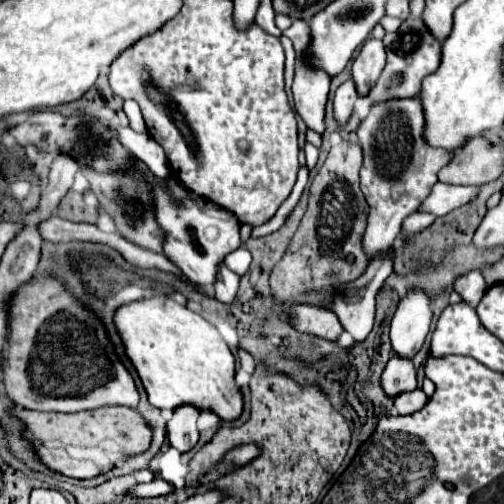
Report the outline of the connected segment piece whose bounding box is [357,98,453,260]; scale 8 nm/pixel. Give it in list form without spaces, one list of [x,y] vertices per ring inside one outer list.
[[[419,98],[387,102],[387,106],[371,106],[369,116],[359,126],[359,142],[363,148],[361,190],[371,208],[369,224],[363,234],[363,252],[369,260],[387,256],[399,236],[403,220],[419,208],[431,186],[437,182],[437,172],[451,160],[453,154],[431,148],[423,140],[423,110]]]

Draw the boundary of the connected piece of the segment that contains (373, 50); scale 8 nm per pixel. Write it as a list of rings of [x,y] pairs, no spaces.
[[[369,38],[357,58],[353,60],[353,80],[357,84],[359,96],[365,96],[367,90],[375,84],[375,78],[379,78],[381,70],[385,66],[385,48],[381,40]]]

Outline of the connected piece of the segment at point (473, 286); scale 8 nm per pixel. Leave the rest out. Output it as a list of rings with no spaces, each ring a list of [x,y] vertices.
[[[469,272],[461,278],[457,278],[457,282],[453,284],[453,290],[461,296],[461,300],[469,306],[477,306],[487,290],[485,284],[477,284],[477,272]]]

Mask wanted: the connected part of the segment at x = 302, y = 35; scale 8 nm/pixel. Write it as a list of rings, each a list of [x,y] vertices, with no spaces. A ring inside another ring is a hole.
[[[295,20],[295,22],[291,24],[291,28],[283,30],[283,36],[287,36],[287,38],[293,42],[293,48],[295,48],[295,52],[297,52],[297,56],[303,54],[303,50],[307,50],[307,42],[309,42],[307,26],[309,26],[309,24],[303,22],[303,20]]]

